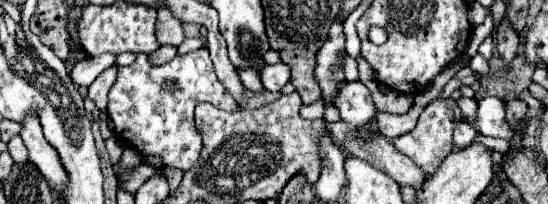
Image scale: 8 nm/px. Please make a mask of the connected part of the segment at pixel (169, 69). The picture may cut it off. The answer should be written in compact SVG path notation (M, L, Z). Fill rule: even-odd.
M207 48L175 56L173 60L155 66L145 54L137 54L131 66L119 66L117 80L109 92L107 114L113 122L115 136L135 148L143 158L159 156L163 166L187 172L199 160L203 150L201 132L195 126L195 106L209 102L221 110L237 110L239 106L227 96L219 84Z

